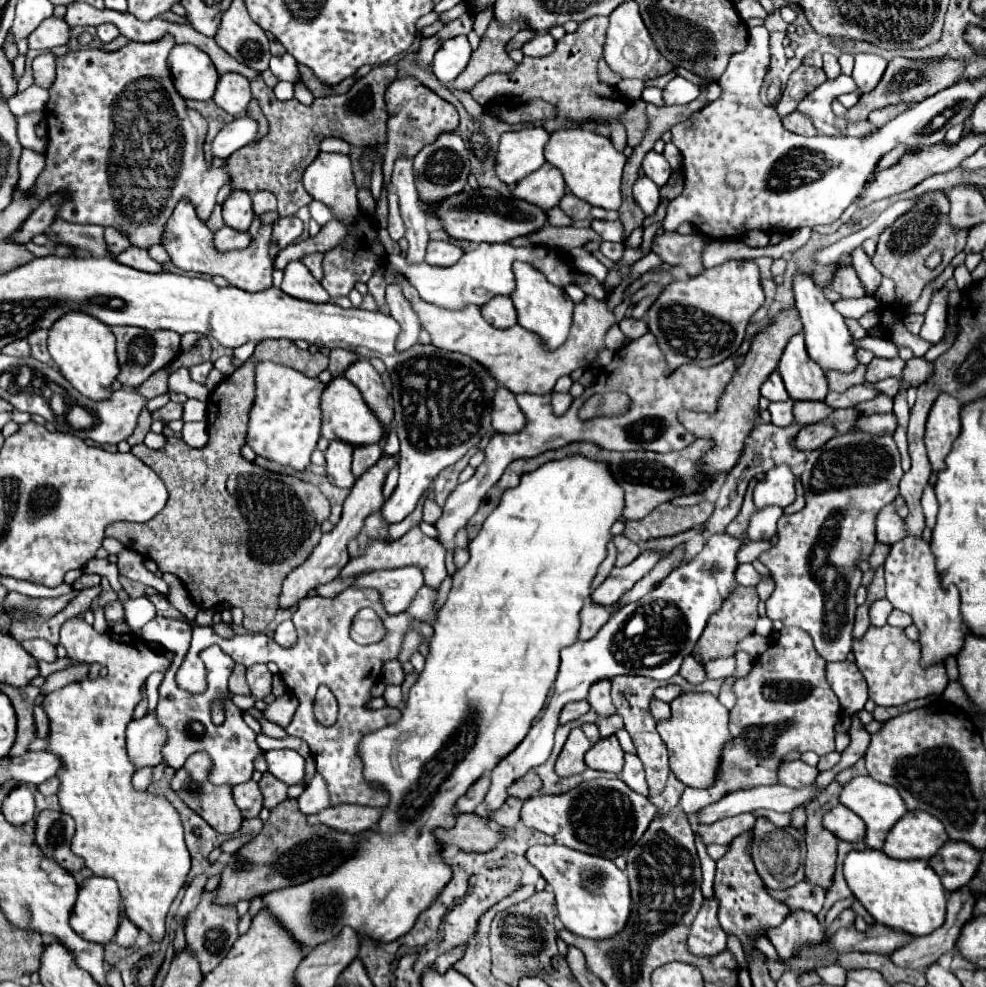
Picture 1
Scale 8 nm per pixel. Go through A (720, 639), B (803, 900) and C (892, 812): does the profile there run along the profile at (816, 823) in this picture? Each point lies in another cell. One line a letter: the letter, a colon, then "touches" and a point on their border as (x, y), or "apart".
A: apart
B: touches (815, 883)
C: touches (839, 794)

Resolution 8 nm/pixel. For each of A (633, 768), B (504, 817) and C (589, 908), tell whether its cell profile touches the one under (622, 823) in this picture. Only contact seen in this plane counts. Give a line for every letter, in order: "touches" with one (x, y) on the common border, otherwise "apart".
A: touches (632, 788)
B: touches (519, 812)
C: touches (582, 851)

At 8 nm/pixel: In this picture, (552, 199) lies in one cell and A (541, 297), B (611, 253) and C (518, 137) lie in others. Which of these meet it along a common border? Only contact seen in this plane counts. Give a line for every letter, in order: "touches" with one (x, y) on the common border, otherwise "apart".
A: apart
B: apart
C: touches (528, 175)

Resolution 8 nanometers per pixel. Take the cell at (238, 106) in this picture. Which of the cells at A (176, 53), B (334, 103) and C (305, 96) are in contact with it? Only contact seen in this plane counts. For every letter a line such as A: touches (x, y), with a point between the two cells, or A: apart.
A: touches (216, 87)
B: touches (250, 88)
C: apart

